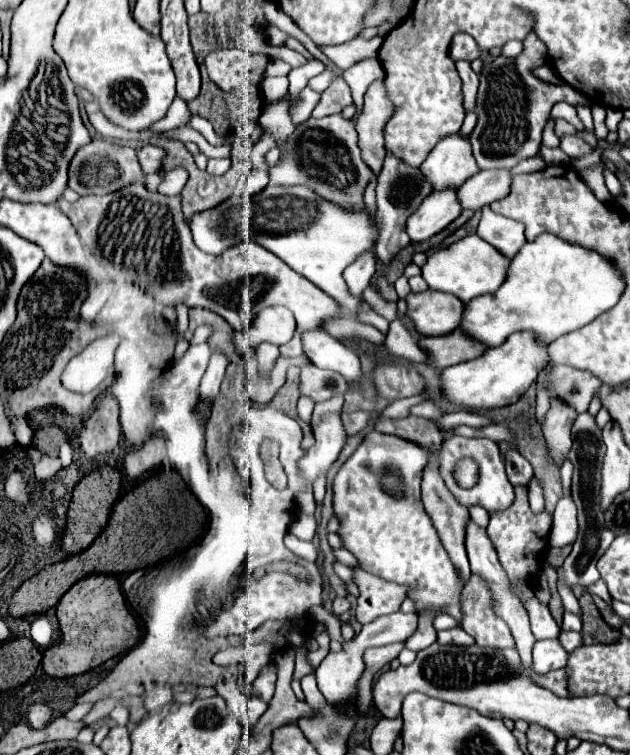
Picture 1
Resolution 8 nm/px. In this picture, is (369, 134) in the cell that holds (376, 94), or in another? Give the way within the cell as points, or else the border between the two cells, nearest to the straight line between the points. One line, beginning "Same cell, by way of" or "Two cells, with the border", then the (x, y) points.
Same cell, by way of (374, 114)

